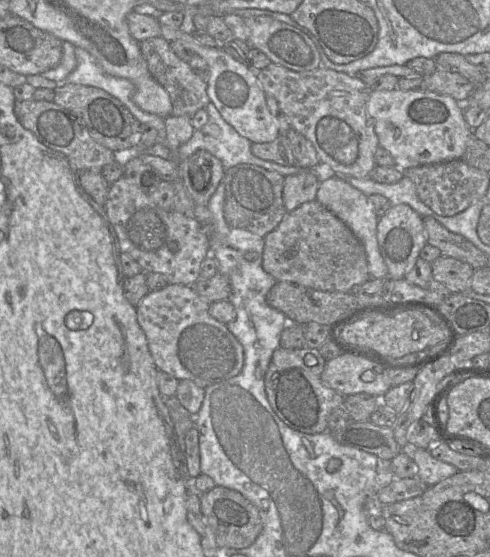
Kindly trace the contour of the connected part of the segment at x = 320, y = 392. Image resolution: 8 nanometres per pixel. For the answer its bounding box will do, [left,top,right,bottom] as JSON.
[265,347,345,434]

